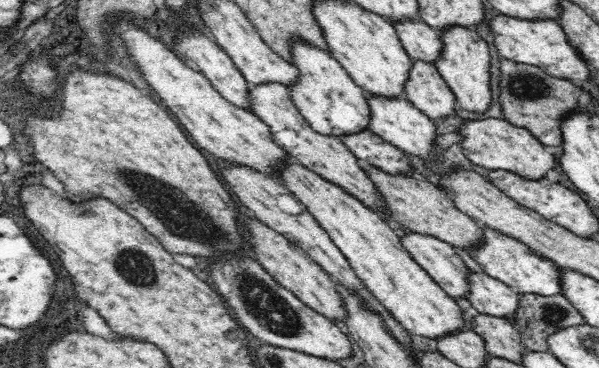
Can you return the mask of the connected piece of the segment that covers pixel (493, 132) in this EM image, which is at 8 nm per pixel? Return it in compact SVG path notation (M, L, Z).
M503 119L465 121L458 132L463 136L459 145L466 159L487 170L507 170L524 179L539 181L545 179L543 175L557 163L554 150L541 144L527 129L516 127Z

